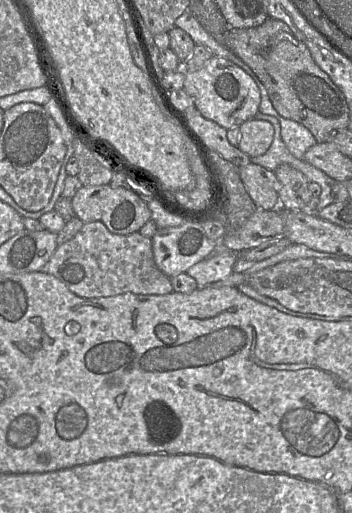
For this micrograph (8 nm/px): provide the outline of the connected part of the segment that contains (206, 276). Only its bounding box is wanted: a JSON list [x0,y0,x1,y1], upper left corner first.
[186,251,238,288]

